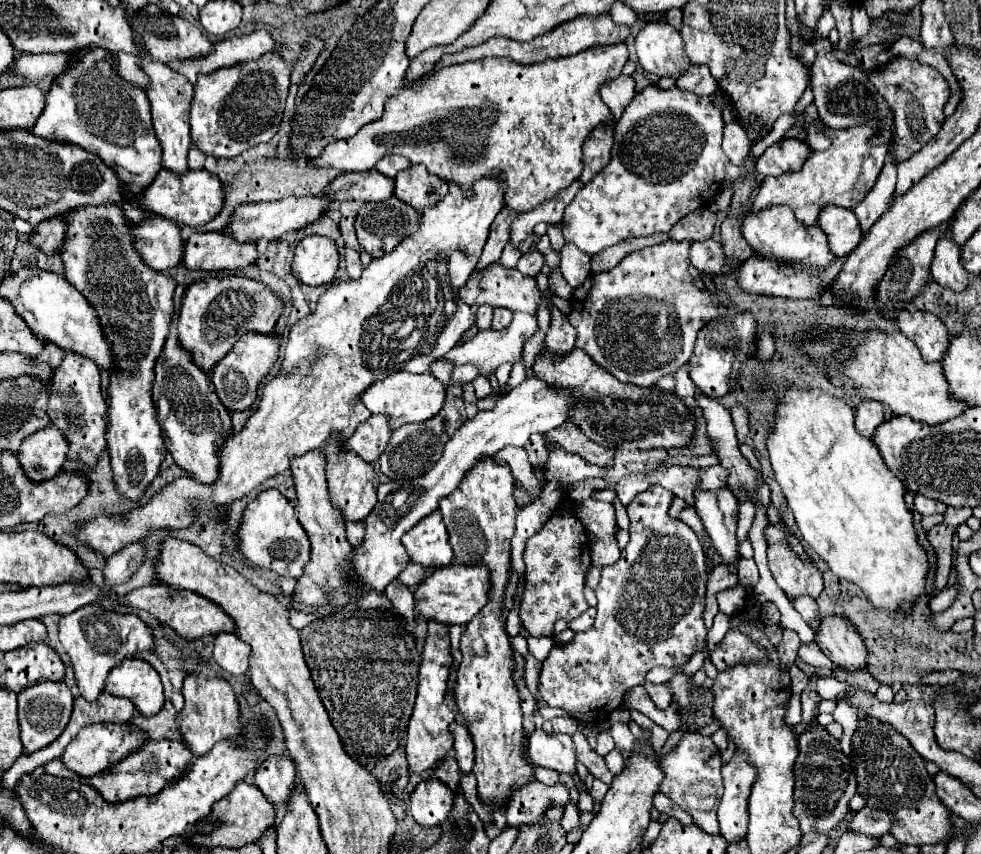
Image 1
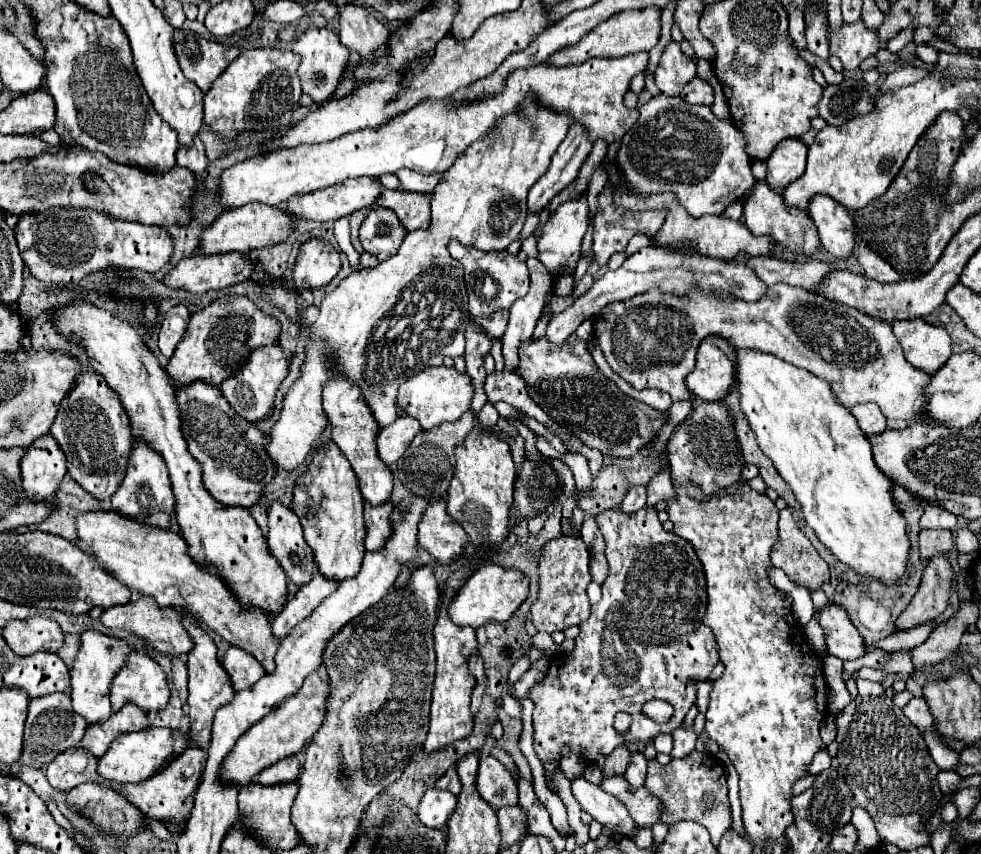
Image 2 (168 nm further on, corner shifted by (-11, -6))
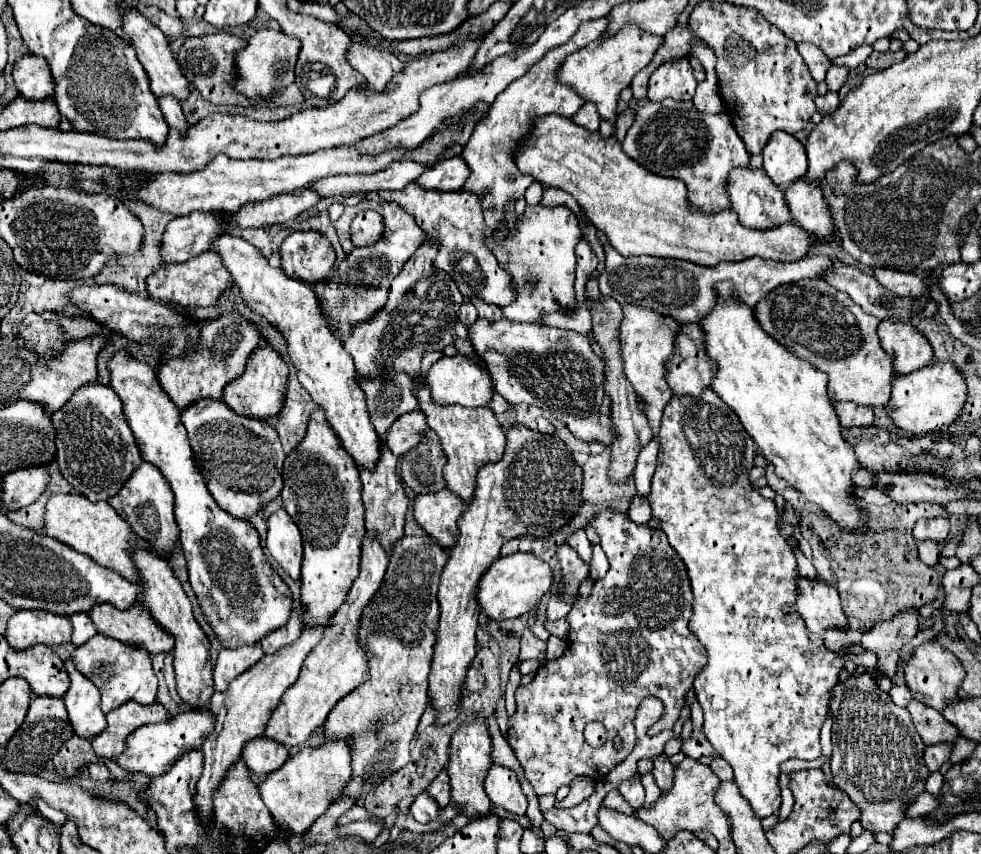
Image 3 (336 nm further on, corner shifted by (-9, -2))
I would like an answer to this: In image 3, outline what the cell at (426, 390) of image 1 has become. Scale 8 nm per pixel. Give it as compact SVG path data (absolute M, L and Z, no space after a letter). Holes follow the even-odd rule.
M455 354L451 358L447 356L439 358L425 374L425 380L437 404L459 404L465 408L477 408L477 406L487 406L493 396L493 382L489 372L481 364L473 362L469 356L463 354Z

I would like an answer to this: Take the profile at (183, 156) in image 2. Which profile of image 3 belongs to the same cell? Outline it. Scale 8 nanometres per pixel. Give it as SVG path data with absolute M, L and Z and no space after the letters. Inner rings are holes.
M167 96L159 98L159 106L161 106L163 118L169 124L169 128L177 128L177 130L183 130L183 132L185 132L185 128L189 128L189 124L185 122L183 110L181 110L181 106L177 104L177 100L173 96L171 98L167 98Z

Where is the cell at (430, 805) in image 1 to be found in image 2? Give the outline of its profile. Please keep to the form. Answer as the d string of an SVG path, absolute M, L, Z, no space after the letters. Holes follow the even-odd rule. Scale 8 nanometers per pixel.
M431 788L421 798L417 816L427 828L445 828L449 816L455 812L455 806L457 806L455 802L457 798L451 792Z

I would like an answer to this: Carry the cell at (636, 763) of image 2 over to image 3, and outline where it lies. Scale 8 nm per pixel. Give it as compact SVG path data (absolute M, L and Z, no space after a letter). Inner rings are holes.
M635 774L633 778L621 782L619 786L619 792L623 794L623 798L627 800L627 804L633 808L633 810L639 810L643 806L643 800L645 800L645 792L643 792L643 786L641 786L641 776Z

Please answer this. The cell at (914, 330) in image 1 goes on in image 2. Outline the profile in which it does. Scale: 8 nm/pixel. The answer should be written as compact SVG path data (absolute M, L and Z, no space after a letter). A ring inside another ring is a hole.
M923 318L893 322L893 334L903 346L907 362L923 372L937 372L953 354L947 330L943 330L943 326L933 326Z

